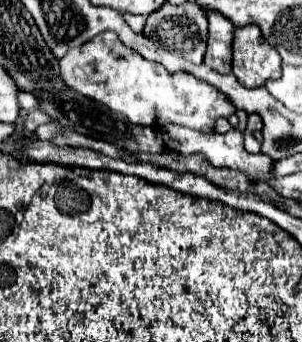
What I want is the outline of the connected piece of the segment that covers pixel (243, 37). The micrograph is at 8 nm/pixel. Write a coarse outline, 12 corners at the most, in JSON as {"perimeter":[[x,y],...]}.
{"perimeter":[[255,24],[235,30],[233,74],[247,88],[281,76]]}

